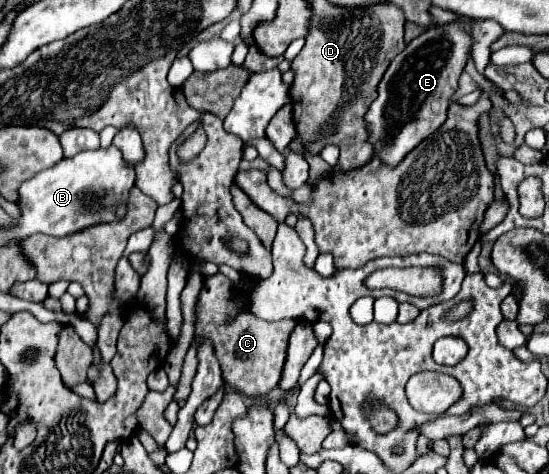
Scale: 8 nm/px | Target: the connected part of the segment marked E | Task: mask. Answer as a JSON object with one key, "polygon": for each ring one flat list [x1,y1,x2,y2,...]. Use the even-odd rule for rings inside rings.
{"polygon":[[471,18,427,28,393,58,383,74,377,86,379,96,369,106,365,122,373,152,385,166,397,166,447,118,449,102,457,92,457,80,473,50,473,36,467,22]]}

